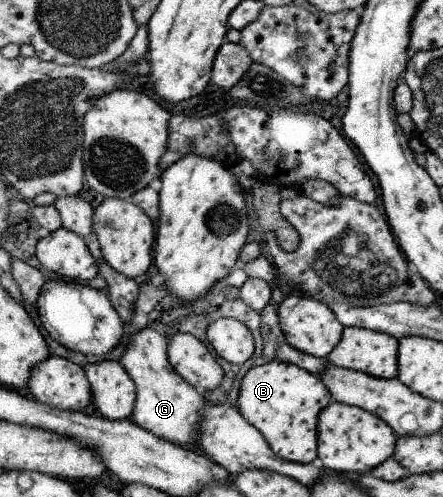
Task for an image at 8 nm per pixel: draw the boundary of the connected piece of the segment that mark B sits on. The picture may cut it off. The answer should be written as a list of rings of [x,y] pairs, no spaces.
[[[279,359],[266,364],[263,363],[260,366],[253,366],[249,369],[243,376],[238,400],[236,401],[241,415],[264,435],[264,438],[277,457],[300,464],[317,462],[317,418],[319,412],[331,402],[333,402],[332,395],[319,377],[309,373],[302,367],[285,363]]]

